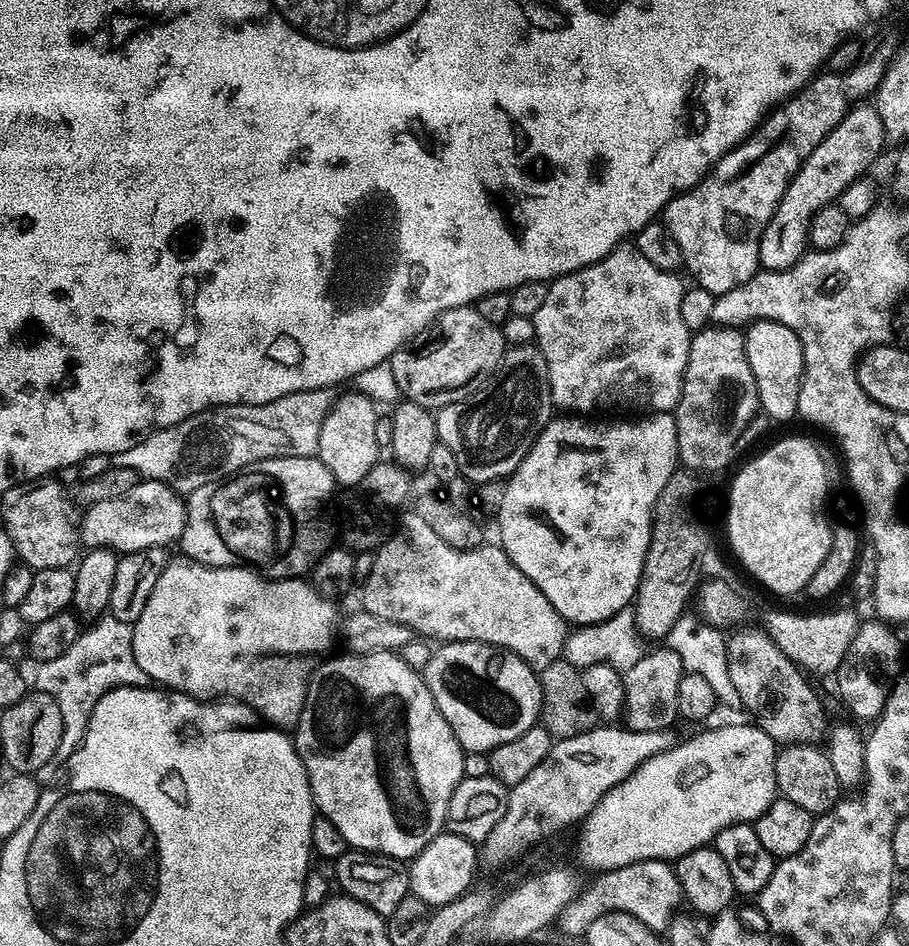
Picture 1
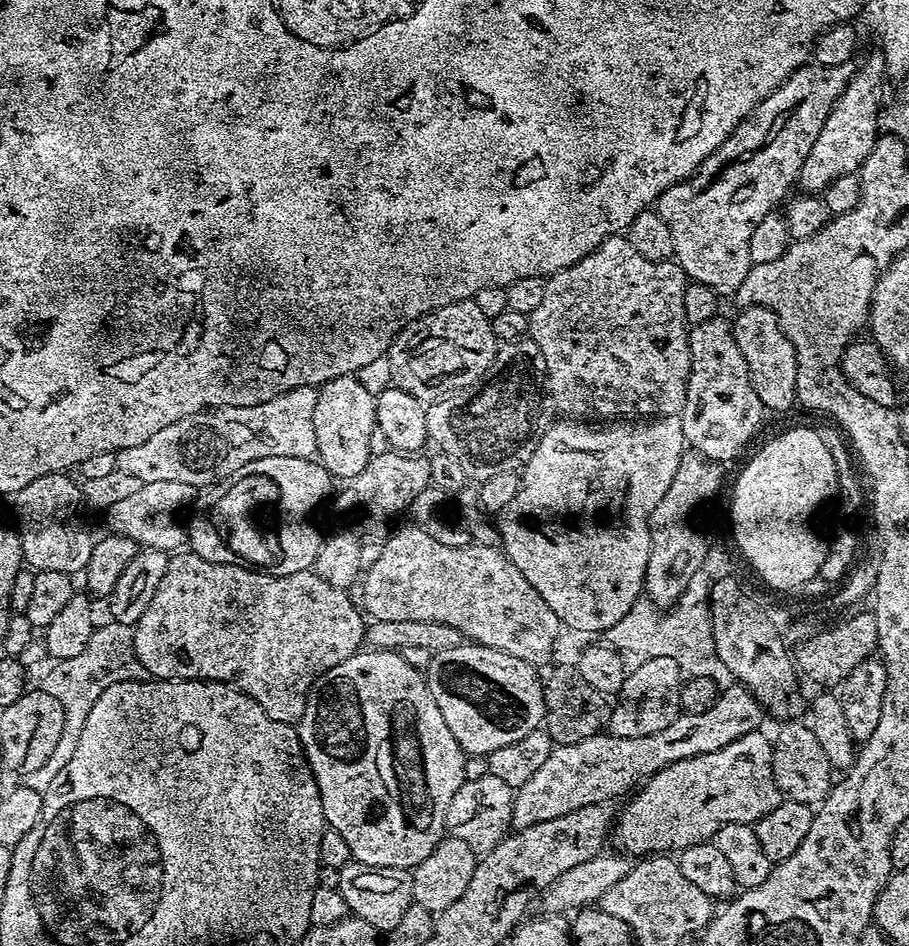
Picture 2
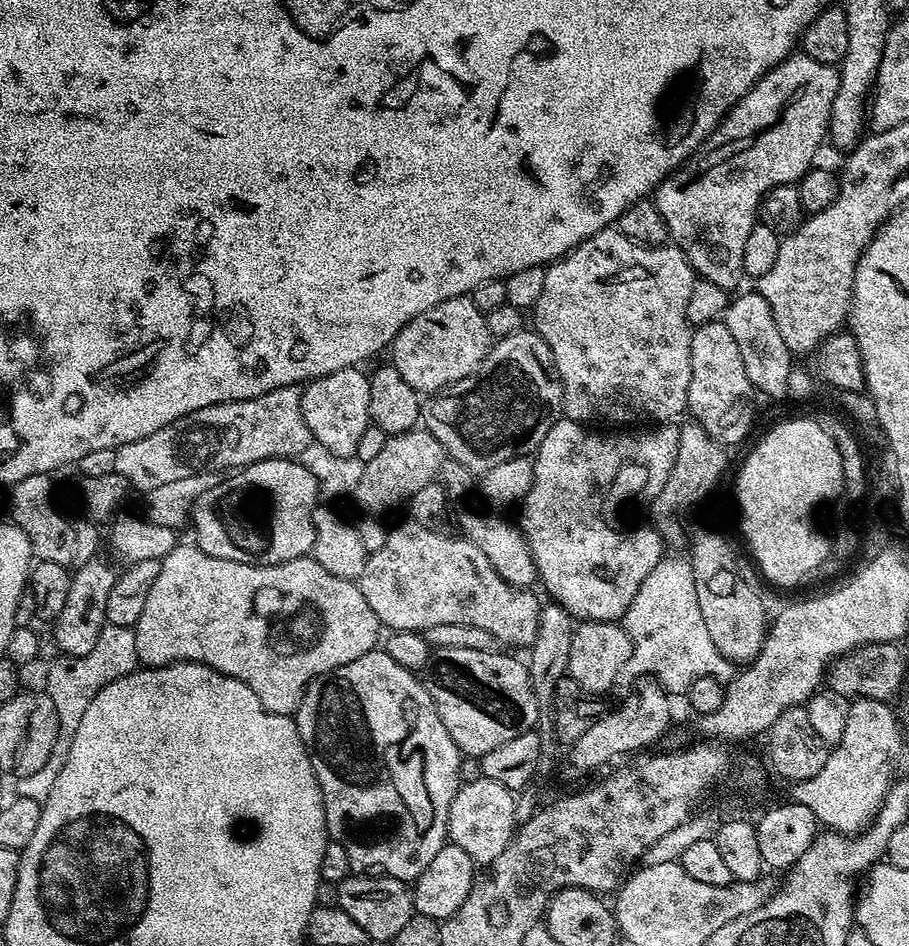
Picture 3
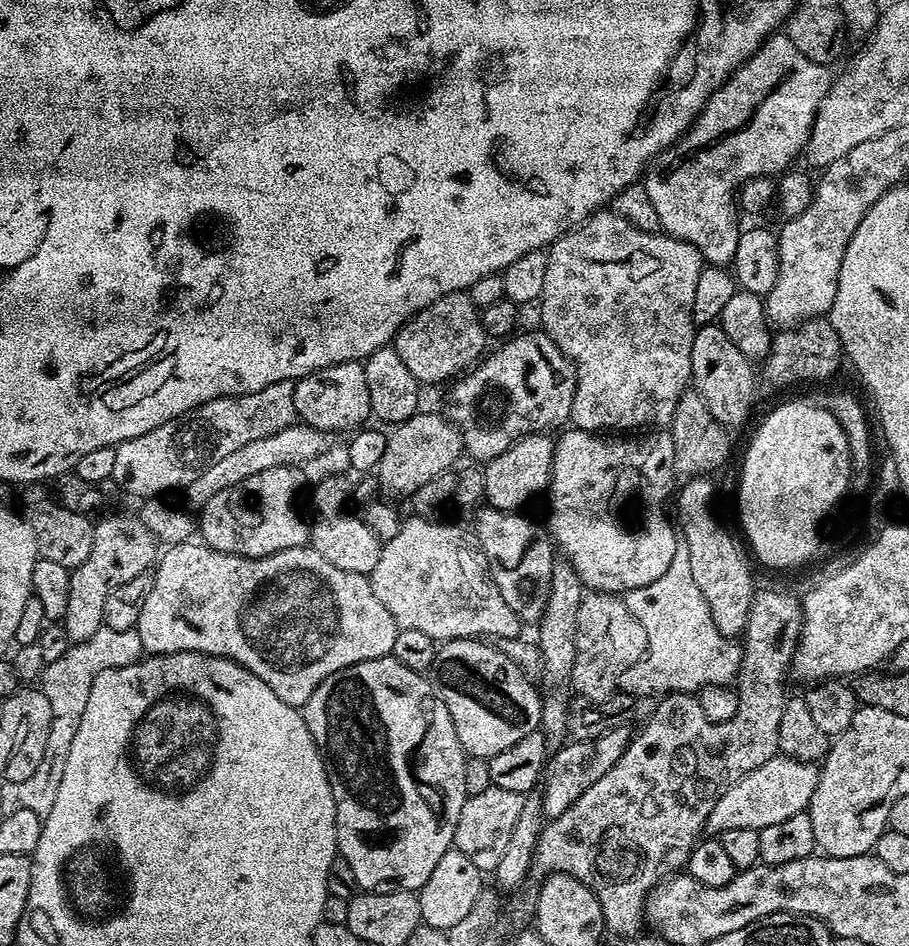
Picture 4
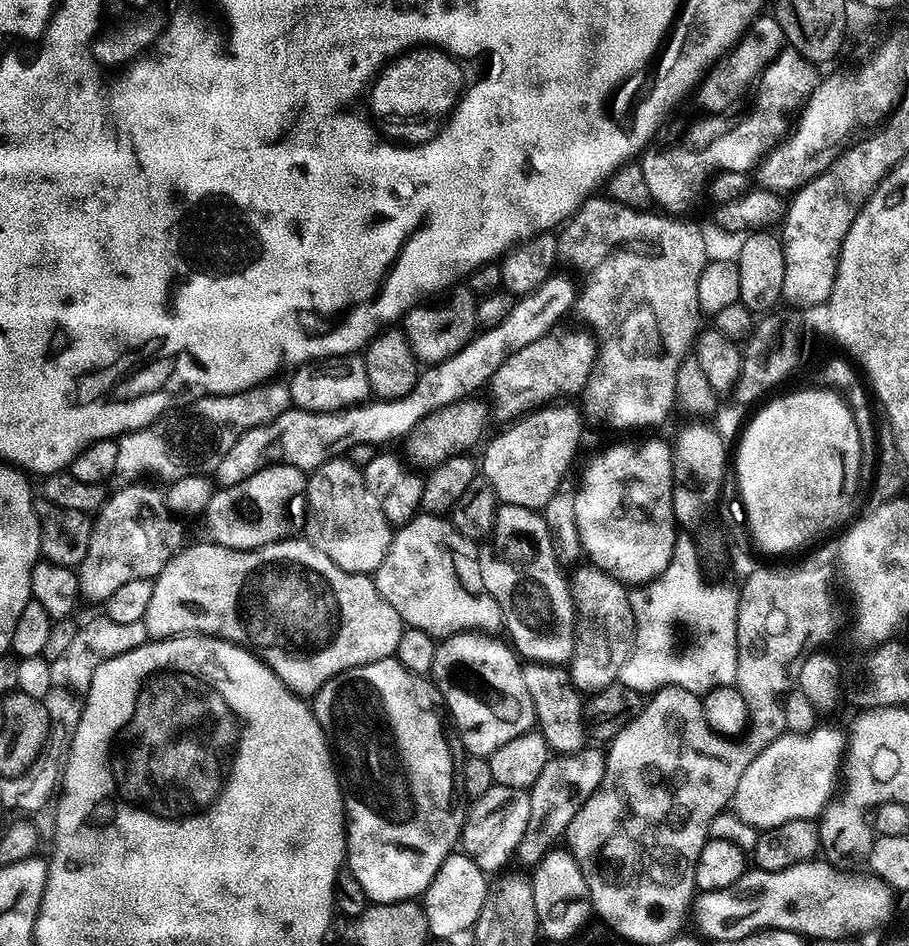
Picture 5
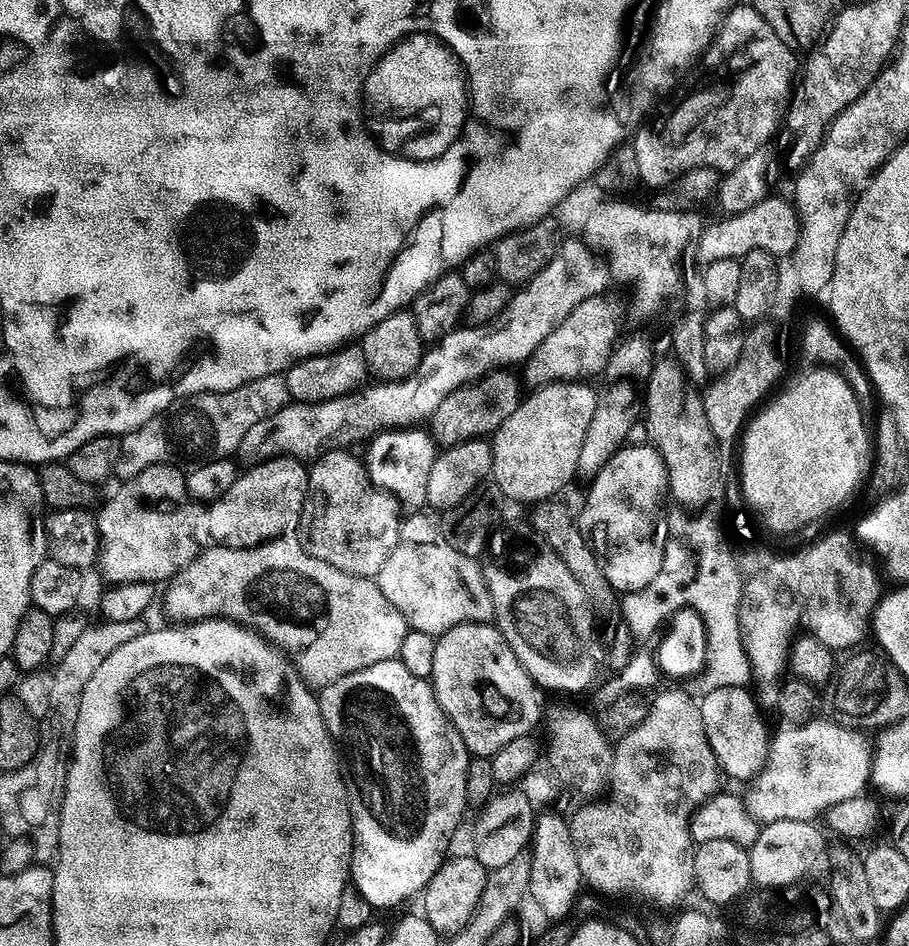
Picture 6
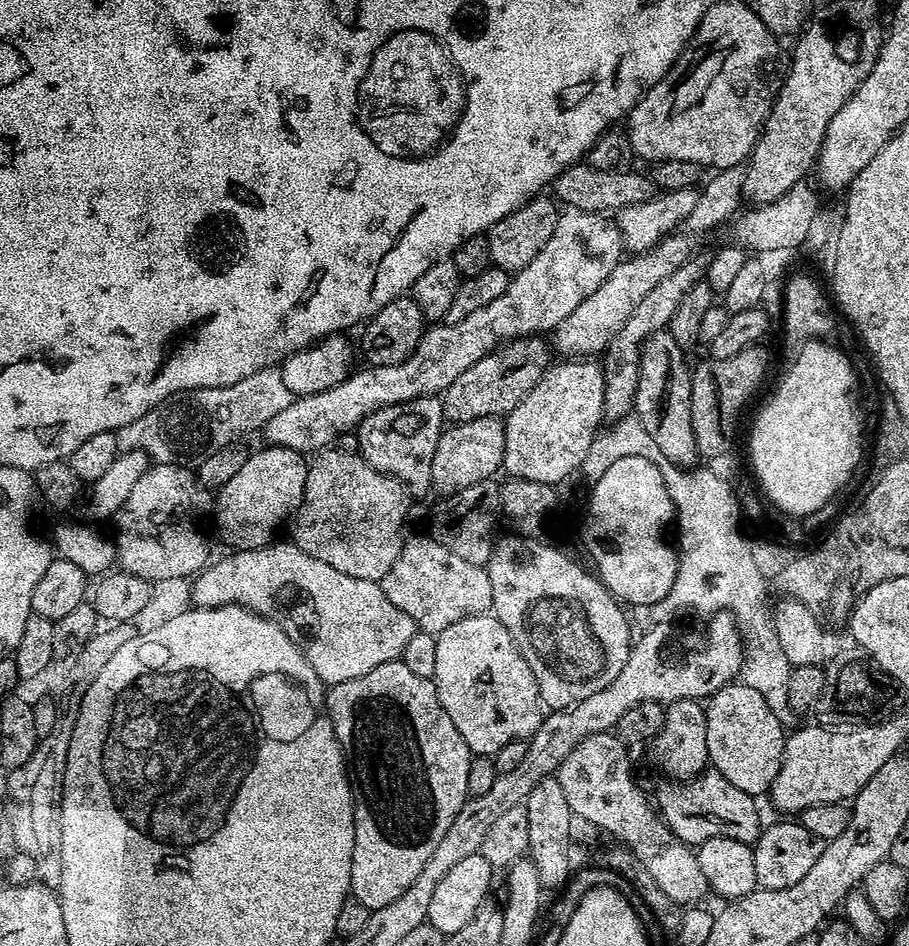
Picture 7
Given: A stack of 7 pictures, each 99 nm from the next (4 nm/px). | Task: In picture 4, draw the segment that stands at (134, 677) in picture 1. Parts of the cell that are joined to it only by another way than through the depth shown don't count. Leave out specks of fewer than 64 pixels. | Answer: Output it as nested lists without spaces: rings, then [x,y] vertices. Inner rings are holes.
[[[102,626],[94,630],[90,638],[72,642],[62,658],[44,665],[43,672],[38,677],[38,687],[46,694],[46,698],[50,698],[52,711],[50,742],[46,742],[46,754],[42,762],[38,762],[38,770],[34,770],[30,778],[22,782],[7,782],[3,785],[6,799],[16,800],[12,802],[18,802],[21,808],[34,809],[41,807],[40,800],[51,801],[58,782],[62,782],[66,754],[70,750],[70,742],[74,742],[74,736],[78,734],[78,722],[82,722],[82,714],[86,712],[86,702],[90,699],[90,686],[94,678],[98,678],[102,670],[130,666],[142,659],[144,655],[142,638],[136,633],[135,628],[110,630]]]

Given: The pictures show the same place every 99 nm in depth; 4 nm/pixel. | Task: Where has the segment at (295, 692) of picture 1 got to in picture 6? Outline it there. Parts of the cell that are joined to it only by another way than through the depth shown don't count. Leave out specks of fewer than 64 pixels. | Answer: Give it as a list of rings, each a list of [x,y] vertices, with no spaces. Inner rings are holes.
[[[277,538],[253,548],[211,547],[205,547],[200,555],[194,558],[194,562],[190,562],[181,572],[173,576],[170,583],[165,587],[169,588],[162,592],[162,600],[164,596],[164,612],[172,619],[169,621],[195,622],[197,620],[217,619],[220,621],[231,621],[234,625],[243,626],[245,629],[255,633],[256,636],[263,637],[272,648],[283,653],[289,665],[294,669],[294,672],[296,668],[295,675],[303,680],[305,684],[316,690],[325,688],[330,682],[334,682],[346,674],[354,674],[366,666],[374,666],[374,662],[386,662],[387,660],[395,660],[399,657],[402,638],[406,638],[406,634],[410,629],[406,618],[402,618],[400,611],[394,606],[390,606],[390,602],[386,602],[386,594],[382,594],[382,590],[376,585],[375,579],[367,576],[351,576],[334,566],[330,566],[330,562],[322,562],[322,558],[314,558],[304,549],[299,539],[296,538]]]

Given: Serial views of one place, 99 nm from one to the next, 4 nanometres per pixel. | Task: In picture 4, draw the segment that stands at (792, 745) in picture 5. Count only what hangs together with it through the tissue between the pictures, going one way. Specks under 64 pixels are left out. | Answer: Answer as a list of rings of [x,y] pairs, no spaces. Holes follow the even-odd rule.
[[[778,754],[758,766],[758,770],[750,770],[750,774],[734,782],[734,786],[714,802],[714,810],[710,810],[710,818],[704,823],[704,832],[716,838],[726,830],[759,830],[774,826],[774,822],[783,822],[785,818],[794,818],[794,814],[807,809],[819,777],[820,769],[815,763]]]

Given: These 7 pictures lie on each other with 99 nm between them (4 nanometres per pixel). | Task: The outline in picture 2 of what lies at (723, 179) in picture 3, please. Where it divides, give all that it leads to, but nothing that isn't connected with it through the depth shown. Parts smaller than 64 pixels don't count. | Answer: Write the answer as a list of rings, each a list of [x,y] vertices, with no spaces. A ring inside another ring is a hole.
[[[809,62],[799,68],[774,94],[770,94],[752,113],[700,163],[700,168],[689,180],[670,186],[655,202],[654,210],[666,222],[670,234],[674,238],[674,260],[693,284],[710,286],[721,298],[735,297],[738,286],[742,286],[742,278],[751,270],[753,262],[750,258],[750,237],[758,222],[777,211],[776,203],[792,191],[799,181],[802,162],[806,162],[806,154],[810,154],[810,146],[814,146],[818,134],[822,134],[822,126],[842,90],[856,73],[857,65],[853,62],[842,62],[842,66],[822,66]]]

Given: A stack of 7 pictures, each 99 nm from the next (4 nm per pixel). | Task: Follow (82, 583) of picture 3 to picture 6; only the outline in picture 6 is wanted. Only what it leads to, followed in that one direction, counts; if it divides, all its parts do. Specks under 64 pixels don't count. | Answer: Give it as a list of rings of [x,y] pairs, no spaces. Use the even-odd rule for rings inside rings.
[[[155,464],[150,466],[146,470],[142,470],[142,474],[138,474],[134,478],[123,481],[119,485],[120,489],[105,502],[104,505],[101,503],[99,505],[100,512],[95,513],[96,517],[96,529],[100,535],[100,551],[98,553],[98,569],[100,568],[100,576],[109,585],[115,584],[129,584],[130,582],[146,582],[153,586],[159,585],[159,580],[164,580],[163,582],[171,581],[173,576],[176,576],[183,568],[186,567],[190,562],[194,562],[194,558],[200,555],[202,551],[202,545],[206,540],[206,512],[197,501],[193,500],[188,494],[188,487],[184,481],[185,473],[183,471],[179,472],[179,467],[170,464]]]

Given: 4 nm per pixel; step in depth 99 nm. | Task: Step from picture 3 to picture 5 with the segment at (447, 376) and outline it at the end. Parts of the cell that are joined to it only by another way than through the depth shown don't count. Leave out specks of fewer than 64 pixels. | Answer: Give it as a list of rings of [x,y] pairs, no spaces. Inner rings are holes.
[[[453,286],[439,298],[421,303],[402,317],[403,334],[408,340],[410,350],[416,355],[417,361],[421,365],[441,364],[446,358],[458,354],[458,350],[462,350],[462,346],[466,346],[472,341],[478,331],[477,303],[478,297],[467,286]]]

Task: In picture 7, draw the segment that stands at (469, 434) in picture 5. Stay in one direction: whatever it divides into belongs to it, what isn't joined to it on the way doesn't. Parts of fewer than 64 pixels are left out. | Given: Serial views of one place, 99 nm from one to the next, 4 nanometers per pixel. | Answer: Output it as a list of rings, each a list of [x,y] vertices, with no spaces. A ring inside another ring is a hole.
[[[521,338],[505,343],[496,351],[486,354],[470,370],[458,374],[454,382],[444,389],[442,403],[444,419],[452,424],[465,424],[478,418],[507,417],[508,413],[534,390],[534,386],[550,367],[548,348],[540,338]]]

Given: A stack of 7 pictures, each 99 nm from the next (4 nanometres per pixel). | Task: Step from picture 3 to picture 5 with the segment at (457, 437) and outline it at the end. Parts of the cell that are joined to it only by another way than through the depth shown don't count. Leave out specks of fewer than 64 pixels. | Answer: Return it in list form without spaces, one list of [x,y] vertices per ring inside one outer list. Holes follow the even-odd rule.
[[[587,331],[560,332],[538,338],[538,342],[530,342],[530,346],[522,346],[498,370],[490,381],[492,400],[490,412],[503,422],[512,422],[538,408],[551,405],[561,398],[579,397],[588,385],[592,368],[596,364],[595,339]]]

